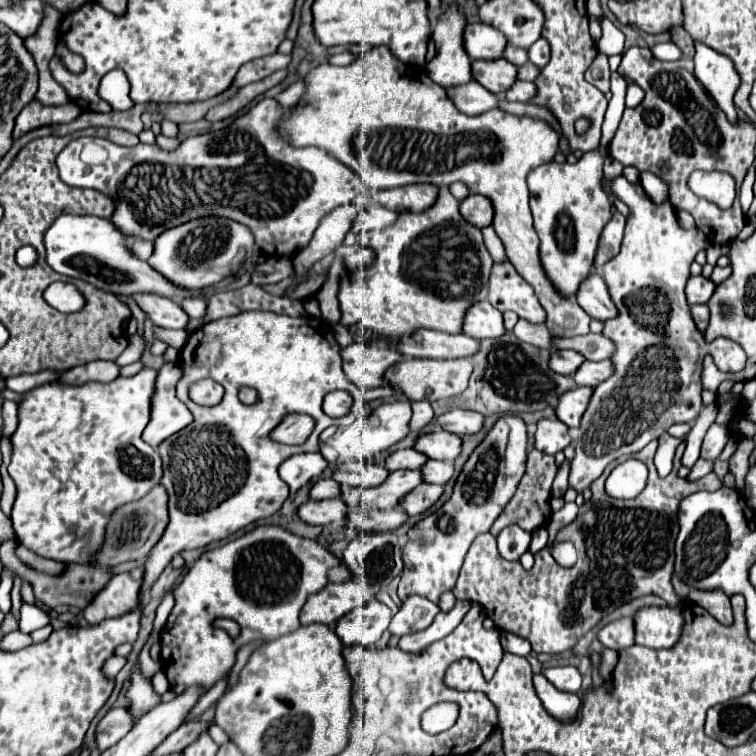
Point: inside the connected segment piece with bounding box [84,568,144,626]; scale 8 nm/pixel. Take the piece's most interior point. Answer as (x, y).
(121, 595)

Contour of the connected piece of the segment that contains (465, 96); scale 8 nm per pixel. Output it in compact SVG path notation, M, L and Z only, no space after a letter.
M470 80L468 84L462 84L462 86L446 88L446 94L454 102L454 106L468 116L484 114L484 112L500 106L498 96L490 94L488 90L484 90L484 86L478 86L478 82L474 82L474 80Z

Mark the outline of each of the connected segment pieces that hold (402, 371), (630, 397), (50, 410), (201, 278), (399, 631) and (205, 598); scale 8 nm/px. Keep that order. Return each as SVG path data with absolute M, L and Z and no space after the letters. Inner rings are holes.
M408 358L402 360L400 364L392 366L386 372L386 378L390 380L390 384L404 392L410 400L440 400L440 398L452 398L458 396L466 390L468 380L472 374L472 362L468 358L460 358L460 360L424 360L424 358Z
M618 176L612 184L606 184L606 190L612 190L630 208L622 248L616 258L604 264L604 282L620 312L616 318L604 322L604 334L616 342L616 354L612 356L616 372L594 388L590 406L582 416L580 436L574 440L576 456L570 464L568 478L570 488L576 492L584 492L612 460L642 450L650 440L660 438L672 424L696 420L696 414L700 414L702 408L702 358L708 354L708 344L690 318L690 304L686 302L684 288L690 278L690 264L700 250L708 248L710 240L702 232L680 228L670 200L654 204L640 184L628 182L624 176Z
M144 368L130 378L120 376L108 384L86 382L76 386L56 380L22 394L22 402L18 404L18 428L12 434L14 454L8 466L8 472L18 486L18 496L12 508L18 544L42 558L92 564L104 546L110 514L118 510L118 506L144 498L160 484L162 458L142 440L142 432L150 420L154 378L158 378L158 370ZM122 448L126 450L126 472L120 462Z
M206 216L162 232L154 242L154 254L148 264L178 286L202 290L234 276L242 264L252 258L254 248L254 234L250 234L248 226L242 226L230 218Z
M410 596L408 600L402 602L398 614L392 616L392 622L390 622L390 634L394 636L406 636L406 634L412 634L412 632L420 632L420 630L426 630L436 614L440 612L440 606L422 598L422 596Z
M262 524L254 530L242 534L240 538L226 542L220 548L212 548L204 552L190 572L184 576L184 580L176 588L176 606L172 608L172 614L168 616L166 626L162 628L162 664L164 672L170 680L170 688L176 694L182 694L184 690L198 686L204 690L210 690L218 680L226 678L230 670L236 664L236 650L240 644L248 644L254 640L270 642L274 638L280 638L282 634L294 632L300 626L298 614L302 606L306 604L310 594L320 592L330 580L328 572L342 562L322 544L310 538L302 538L292 534L290 530L276 526L276 524ZM214 618L232 618L240 626L238 638L228 636L228 632L218 630L212 626Z

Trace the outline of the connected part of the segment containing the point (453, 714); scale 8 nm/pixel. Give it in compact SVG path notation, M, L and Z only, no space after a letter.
M444 702L444 704L436 704L432 708L428 708L422 714L422 728L428 734L438 734L442 730L448 730L450 726L454 726L456 718L458 718L458 704L454 702Z

